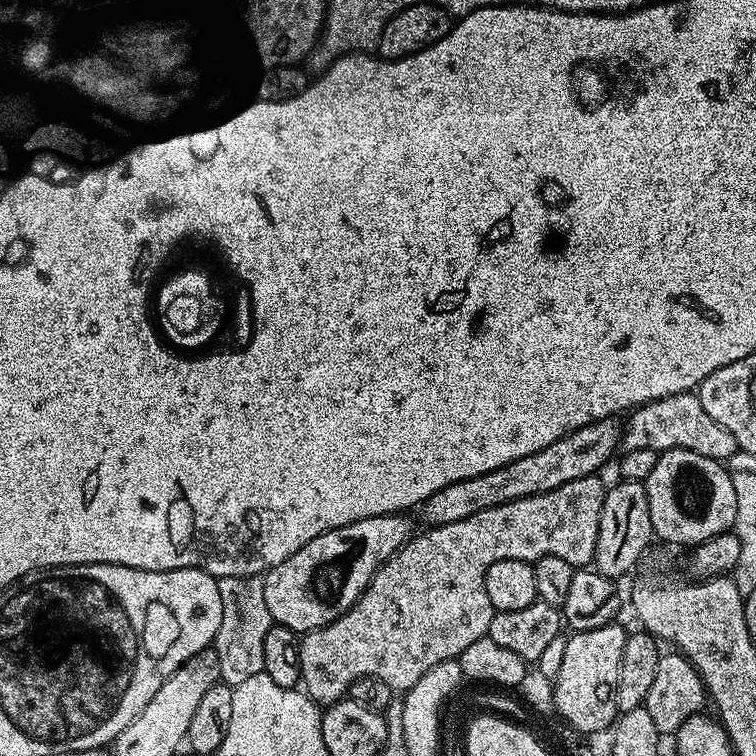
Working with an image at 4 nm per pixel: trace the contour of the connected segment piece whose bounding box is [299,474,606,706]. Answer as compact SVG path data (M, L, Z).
M596 474L574 478L574 482L558 486L558 490L518 498L490 510L478 510L478 514L470 514L470 518L462 518L462 522L437 524L429 527L425 536L413 535L374 574L370 586L366 586L353 608L334 622L299 637L303 691L317 705L327 706L345 699L349 686L363 676L378 678L393 690L407 690L426 674L426 670L438 666L438 662L459 658L466 646L487 637L494 609L490 598L486 598L484 579L486 570L490 570L494 562L535 562L553 556L573 566L591 565L596 558L606 491L606 484L600 478Z

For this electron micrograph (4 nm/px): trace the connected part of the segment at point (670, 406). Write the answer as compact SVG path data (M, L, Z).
M683 392L667 396L661 400L651 400L649 404L635 409L627 417L628 425L622 428L622 448L630 450L654 450L661 453L666 450L694 450L694 454L706 454L706 458L714 458L728 462L732 455L737 455L736 439L730 430L718 426L710 414L702 408L699 395Z

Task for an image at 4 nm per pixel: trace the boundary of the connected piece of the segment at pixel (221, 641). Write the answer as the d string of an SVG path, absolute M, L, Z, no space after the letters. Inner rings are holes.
M222 576L217 579L221 595L222 619L212 650L219 662L220 680L232 687L246 682L265 668L263 643L274 623L265 598L265 582L259 576Z

